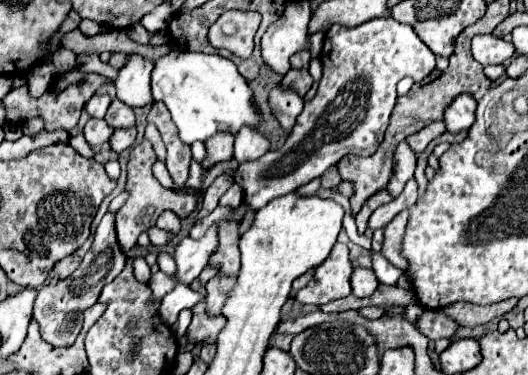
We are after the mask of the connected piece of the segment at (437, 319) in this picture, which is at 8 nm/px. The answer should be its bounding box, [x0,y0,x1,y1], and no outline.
[416,311,458,341]

